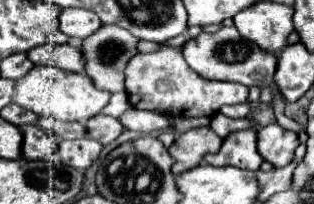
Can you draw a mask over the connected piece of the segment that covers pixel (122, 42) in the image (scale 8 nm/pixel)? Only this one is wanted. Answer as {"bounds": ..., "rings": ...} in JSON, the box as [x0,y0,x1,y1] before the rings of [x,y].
{"bounds":[81,24,139,94],"rings":[[[103,24],[93,36],[85,38],[83,44],[81,44],[81,52],[83,52],[83,58],[85,58],[85,74],[101,90],[107,90],[111,94],[113,92],[125,92],[125,74],[123,74],[123,70],[125,70],[127,62],[139,52],[137,42],[139,42],[139,38],[125,32],[125,28],[121,28],[117,24]]]}

